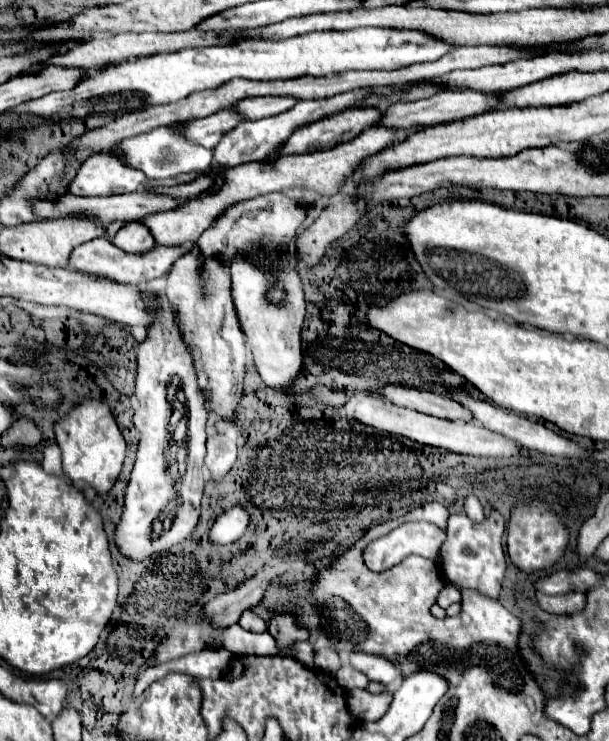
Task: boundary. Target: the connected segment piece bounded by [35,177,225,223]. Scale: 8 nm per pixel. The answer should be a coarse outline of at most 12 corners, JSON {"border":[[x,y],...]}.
{"border":[[223,177],[197,197],[177,199],[153,191],[115,197],[37,201],[39,219],[91,215],[99,221],[143,221],[203,199],[223,185]]}

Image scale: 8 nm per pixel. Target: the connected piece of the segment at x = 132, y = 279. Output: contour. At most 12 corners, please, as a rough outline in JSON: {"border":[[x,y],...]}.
{"border":[[107,237],[81,245],[69,267],[145,283],[169,273],[189,253],[179,245],[155,245],[125,253]]}

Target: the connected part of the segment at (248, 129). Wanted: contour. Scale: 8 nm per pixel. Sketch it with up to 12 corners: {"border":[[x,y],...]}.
{"border":[[367,87],[243,121],[213,149],[215,165],[263,161],[297,127],[319,121],[367,95],[391,103],[439,93],[437,87]]}

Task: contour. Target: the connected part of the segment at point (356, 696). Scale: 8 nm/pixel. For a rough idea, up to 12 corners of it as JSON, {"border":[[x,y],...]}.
{"border":[[355,688],[347,703],[357,719],[377,721],[387,713],[391,691]]}

